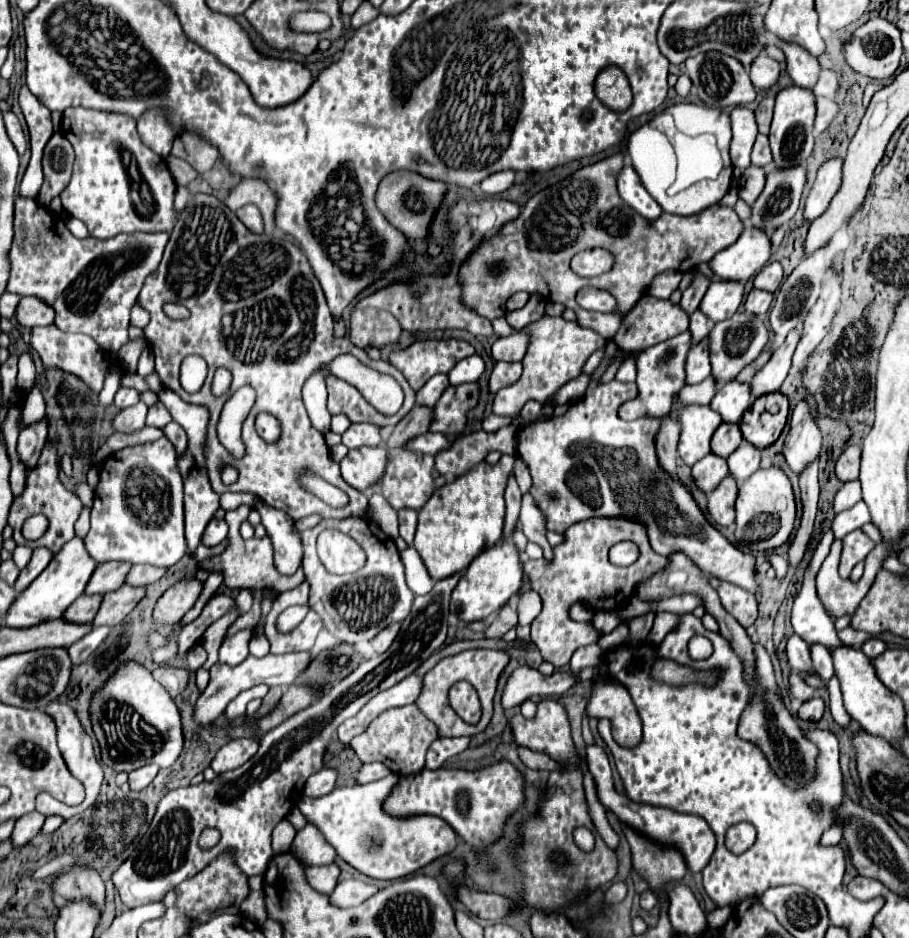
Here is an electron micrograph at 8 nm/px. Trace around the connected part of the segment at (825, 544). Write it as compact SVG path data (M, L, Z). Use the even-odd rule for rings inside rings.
M833 530L825 532L815 554L813 560L805 572L805 582L803 588L799 592L799 596L795 598L793 604L793 612L791 612L791 624L797 636L801 636L805 642L809 644L823 644L823 646L837 646L837 634L835 634L835 626L829 620L829 616L825 614L825 608L821 604L821 600L817 598L815 592L815 574L825 558L825 554L829 554L829 546L833 544Z

